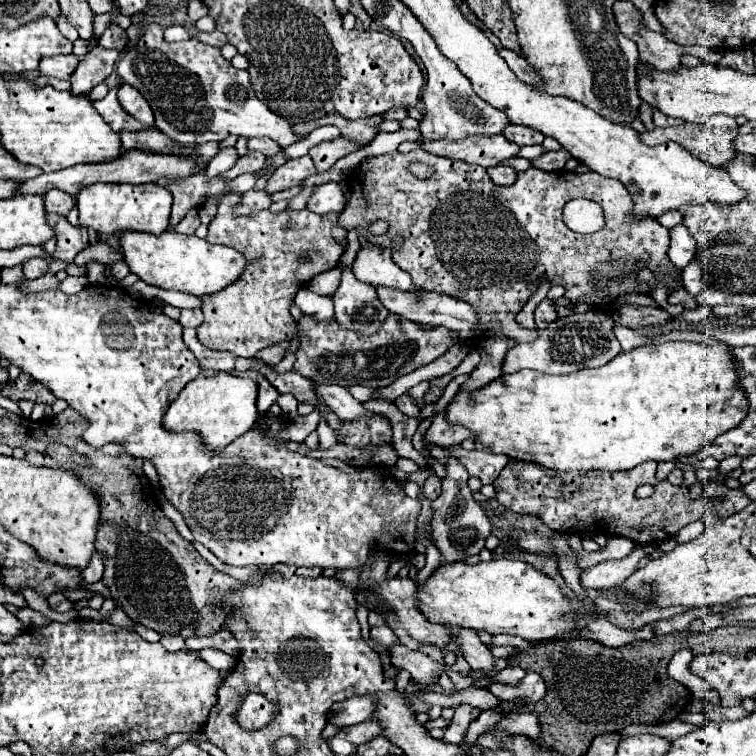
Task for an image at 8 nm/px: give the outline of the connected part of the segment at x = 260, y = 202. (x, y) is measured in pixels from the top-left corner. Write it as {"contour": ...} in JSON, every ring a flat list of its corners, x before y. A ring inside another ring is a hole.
{"contour":[[249,190,243,194,243,200,237,208,235,214,251,214,255,210,261,210,261,208,269,208,271,204,271,194,265,192,265,190]]}

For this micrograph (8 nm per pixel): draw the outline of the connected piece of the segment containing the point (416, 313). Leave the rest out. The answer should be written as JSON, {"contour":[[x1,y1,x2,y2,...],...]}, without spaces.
{"contour":[[377,288,379,300,385,304,385,308,393,314,401,314,409,320,415,320,417,324,423,326,447,326,459,334,459,338,473,338,477,332,477,312,471,308,471,304,461,302,457,298,445,296,445,294,423,294,421,300,411,294,403,294,399,290,389,290,389,288]]}

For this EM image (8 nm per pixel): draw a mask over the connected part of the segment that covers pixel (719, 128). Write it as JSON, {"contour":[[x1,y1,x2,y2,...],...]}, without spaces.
{"contour":[[715,114,710,117,709,121,703,124,691,124,685,122,681,126,669,126,669,128,659,128,655,126,653,130,647,130,643,134,639,134,639,140,647,146,655,146,661,142,677,142,681,144,687,152,691,152,693,156,697,156,699,160,711,164,711,166,719,166,727,160,733,158,735,150,733,150,733,140,737,136,737,122,735,118,725,114]]}

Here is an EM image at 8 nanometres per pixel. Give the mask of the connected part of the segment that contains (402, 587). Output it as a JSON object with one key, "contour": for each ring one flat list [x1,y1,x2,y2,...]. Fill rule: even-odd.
{"contour":[[376,550,369,554,367,562,363,570,343,570,337,572,335,578,339,578,341,582,349,584,355,590,355,598,359,604,367,606,369,610,381,614,387,622,387,626,395,632,395,636,401,640,401,644,405,644,407,648,415,650,421,644,429,642,435,646,443,646,451,640,451,630,443,624,433,624,429,622,423,612,419,610,419,600,417,600,417,586,411,578,393,578,387,579,387,569,391,563,391,554]]}

